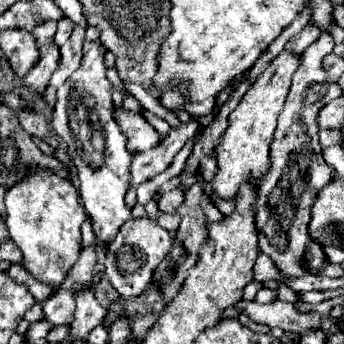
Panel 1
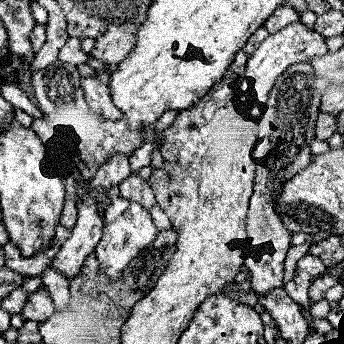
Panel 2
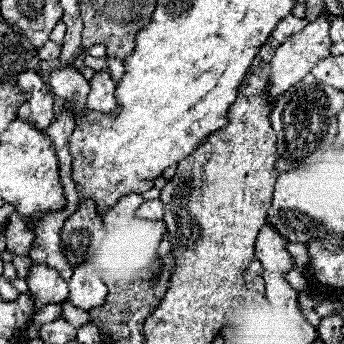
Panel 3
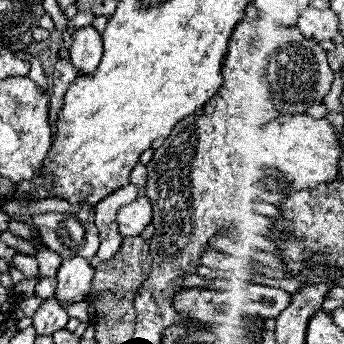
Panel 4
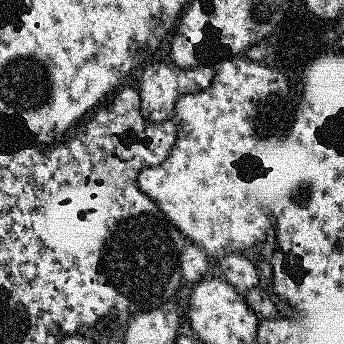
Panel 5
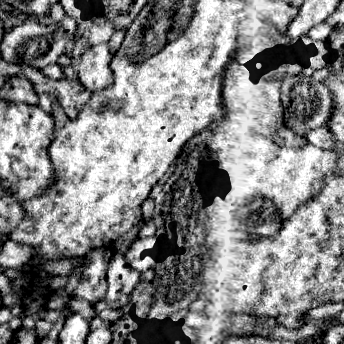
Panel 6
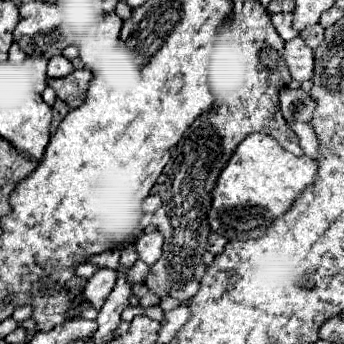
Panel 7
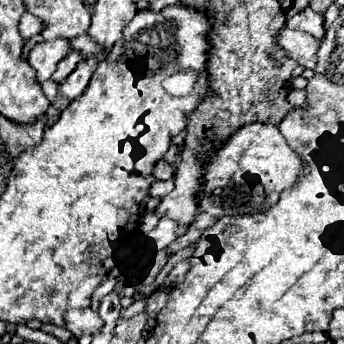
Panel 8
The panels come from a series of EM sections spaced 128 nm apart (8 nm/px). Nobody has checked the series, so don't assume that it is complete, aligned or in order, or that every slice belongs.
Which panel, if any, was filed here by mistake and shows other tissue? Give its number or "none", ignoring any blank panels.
5

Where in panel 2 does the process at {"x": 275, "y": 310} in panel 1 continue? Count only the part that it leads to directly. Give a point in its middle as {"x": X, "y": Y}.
{"x": 287, "y": 314}

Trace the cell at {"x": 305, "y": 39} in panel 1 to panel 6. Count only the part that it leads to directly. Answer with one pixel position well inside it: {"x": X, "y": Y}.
{"x": 281, "y": 14}

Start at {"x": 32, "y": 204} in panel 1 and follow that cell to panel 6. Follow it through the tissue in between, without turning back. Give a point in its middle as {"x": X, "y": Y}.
{"x": 14, "y": 138}

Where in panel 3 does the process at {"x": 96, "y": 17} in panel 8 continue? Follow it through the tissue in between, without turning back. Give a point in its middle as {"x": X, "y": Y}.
{"x": 101, "y": 98}

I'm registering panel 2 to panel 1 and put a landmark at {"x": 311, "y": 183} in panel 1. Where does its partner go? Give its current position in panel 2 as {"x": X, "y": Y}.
{"x": 295, "y": 170}

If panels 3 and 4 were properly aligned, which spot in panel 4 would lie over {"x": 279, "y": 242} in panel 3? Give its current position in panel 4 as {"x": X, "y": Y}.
{"x": 273, "y": 202}

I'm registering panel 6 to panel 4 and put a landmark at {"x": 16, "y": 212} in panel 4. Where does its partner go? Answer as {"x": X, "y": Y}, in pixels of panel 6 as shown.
{"x": 24, "y": 244}

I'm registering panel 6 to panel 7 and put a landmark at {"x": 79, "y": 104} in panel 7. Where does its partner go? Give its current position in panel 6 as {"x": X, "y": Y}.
{"x": 78, "y": 113}

